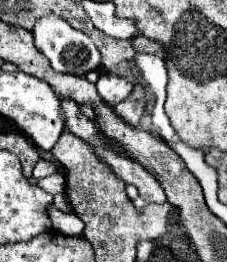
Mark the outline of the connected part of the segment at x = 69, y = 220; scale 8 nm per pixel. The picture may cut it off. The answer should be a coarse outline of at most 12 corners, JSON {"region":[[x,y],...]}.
{"region":[[53,204],[47,208],[53,228],[67,236],[83,234],[83,222]]}

